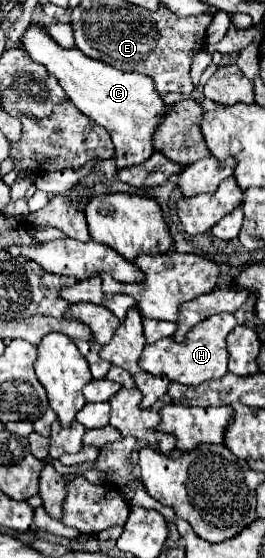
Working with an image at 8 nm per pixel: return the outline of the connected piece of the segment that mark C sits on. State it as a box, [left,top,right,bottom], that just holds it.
[21,25,167,169]

